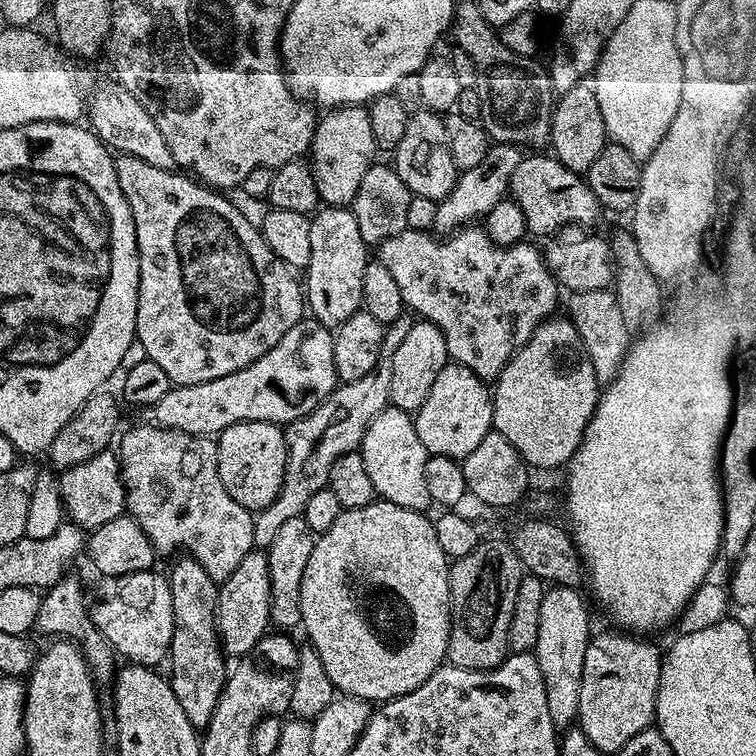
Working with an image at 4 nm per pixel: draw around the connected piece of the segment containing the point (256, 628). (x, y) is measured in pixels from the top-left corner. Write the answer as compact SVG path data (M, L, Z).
M267 551L248 552L246 558L242 558L242 562L238 562L236 569L222 581L219 589L216 603L216 630L220 633L223 651L229 657L247 657L252 647L266 635L270 628L272 595Z

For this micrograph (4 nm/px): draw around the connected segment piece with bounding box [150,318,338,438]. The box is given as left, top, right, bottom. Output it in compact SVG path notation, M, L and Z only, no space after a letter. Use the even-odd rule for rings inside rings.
M314 318L290 326L262 358L226 378L177 384L150 410L151 423L195 436L215 437L238 422L270 422L287 426L310 414L338 387L334 366L333 329Z

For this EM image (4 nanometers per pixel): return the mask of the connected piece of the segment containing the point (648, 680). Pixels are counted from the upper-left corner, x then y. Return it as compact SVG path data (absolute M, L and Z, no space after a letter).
M619 631L593 635L586 646L586 662L582 662L582 686L578 694L578 727L605 754L619 754L622 746L642 730L653 727L656 719L656 691L660 681L661 649L647 644L647 639Z

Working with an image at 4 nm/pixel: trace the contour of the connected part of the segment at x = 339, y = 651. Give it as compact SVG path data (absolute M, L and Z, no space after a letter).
M375 499L361 508L346 508L340 517L330 526L330 530L319 533L316 545L310 554L310 562L306 562L306 574L302 574L302 594L300 595L300 622L302 632L308 635L307 643L322 658L322 666L326 666L326 674L330 674L330 682L337 693L356 696L369 702L393 700L402 694L410 694L437 672L445 663L448 655L448 639L452 629L452 599L448 585L450 561L442 550L438 537L434 535L432 520L424 512L415 512L409 508L398 506L389 500Z

